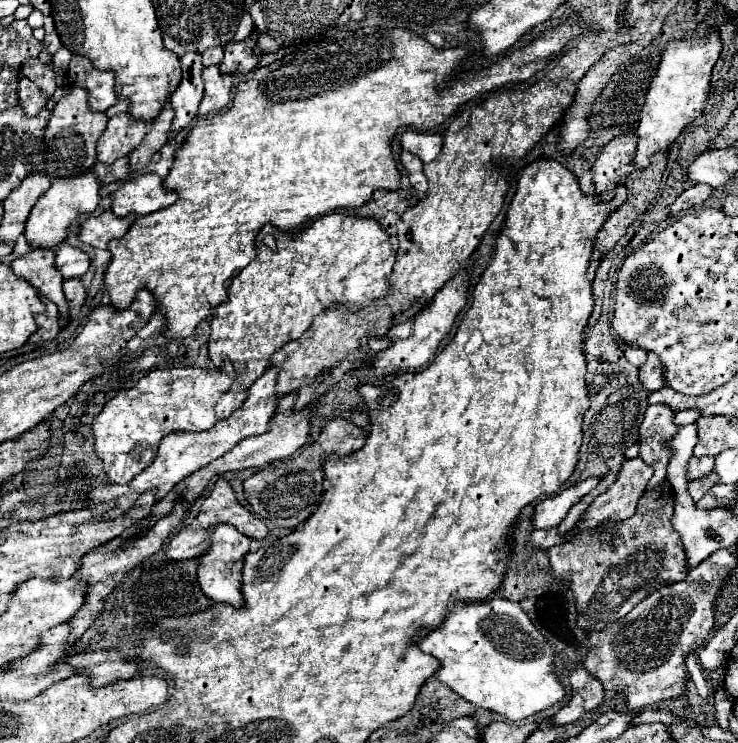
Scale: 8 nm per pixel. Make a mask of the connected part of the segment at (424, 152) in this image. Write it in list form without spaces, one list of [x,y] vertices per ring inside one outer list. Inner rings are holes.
[[[408,130],[400,136],[400,146],[412,154],[416,154],[422,162],[432,162],[442,148],[442,136],[440,134],[424,134]]]

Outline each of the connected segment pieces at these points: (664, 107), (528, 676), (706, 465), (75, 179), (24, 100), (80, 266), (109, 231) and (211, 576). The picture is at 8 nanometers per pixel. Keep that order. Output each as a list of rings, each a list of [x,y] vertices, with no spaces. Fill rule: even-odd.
[[[710,28],[704,38],[684,40],[684,44],[668,44],[668,58],[660,58],[654,80],[650,82],[646,104],[640,112],[638,120],[638,150],[634,156],[634,164],[638,168],[648,166],[648,158],[658,150],[668,150],[668,146],[676,140],[680,130],[694,118],[698,118],[704,110],[704,102],[708,96],[708,82],[712,66],[718,60],[722,50],[718,30]]]
[[[500,596],[482,602],[456,602],[454,608],[448,612],[446,620],[442,622],[442,626],[422,636],[418,640],[418,646],[422,652],[432,654],[440,662],[440,668],[436,672],[440,682],[450,686],[464,700],[480,708],[492,710],[496,714],[502,714],[512,722],[524,720],[540,710],[550,708],[566,694],[564,686],[554,674],[552,666],[554,650],[550,648],[546,638],[542,638],[542,634],[534,628],[534,624],[518,604]]]
[[[702,456],[702,458],[690,458],[688,462],[688,470],[686,470],[686,476],[690,480],[694,478],[700,478],[704,474],[710,474],[712,472],[712,466],[714,466],[714,458],[712,456]]]
[[[94,170],[86,174],[76,174],[72,178],[54,178],[52,186],[38,198],[34,208],[30,210],[24,236],[34,248],[54,248],[66,238],[68,226],[86,212],[94,212],[100,202],[100,182]]]
[[[24,76],[20,78],[20,84],[18,84],[18,100],[26,116],[36,116],[46,106],[46,96],[42,94],[42,90]]]
[[[62,242],[56,252],[56,268],[64,278],[80,278],[90,268],[90,258],[82,250]]]
[[[110,210],[98,214],[98,216],[92,216],[92,218],[86,218],[82,224],[80,224],[80,230],[78,230],[78,240],[82,244],[90,244],[92,248],[106,248],[106,244],[110,240],[116,240],[116,238],[122,238],[126,234],[126,230],[132,226],[136,218],[132,216],[126,216],[126,218],[118,218],[114,216]]]
[[[222,524],[222,526],[214,526],[214,530],[210,530],[210,540],[212,540],[210,550],[206,550],[206,554],[202,558],[198,558],[198,584],[212,602],[242,606],[244,598],[240,594],[240,584],[242,584],[240,570],[242,570],[242,558],[250,546],[250,538],[240,534],[234,526]]]

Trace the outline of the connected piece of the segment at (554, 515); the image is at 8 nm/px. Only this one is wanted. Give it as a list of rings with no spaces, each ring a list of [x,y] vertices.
[[[588,478],[584,482],[578,482],[570,488],[566,488],[564,492],[550,496],[546,500],[542,500],[532,514],[530,526],[532,530],[548,530],[548,528],[556,528],[568,514],[568,510],[584,496],[588,494],[594,486],[598,484],[598,478]]]

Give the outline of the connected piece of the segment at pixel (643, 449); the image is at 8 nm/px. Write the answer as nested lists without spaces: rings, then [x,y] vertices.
[[[648,406],[640,424],[640,458],[654,470],[646,490],[652,490],[652,486],[658,486],[658,482],[666,480],[666,464],[670,458],[666,442],[678,430],[672,422],[672,416],[674,412],[668,406]]]

